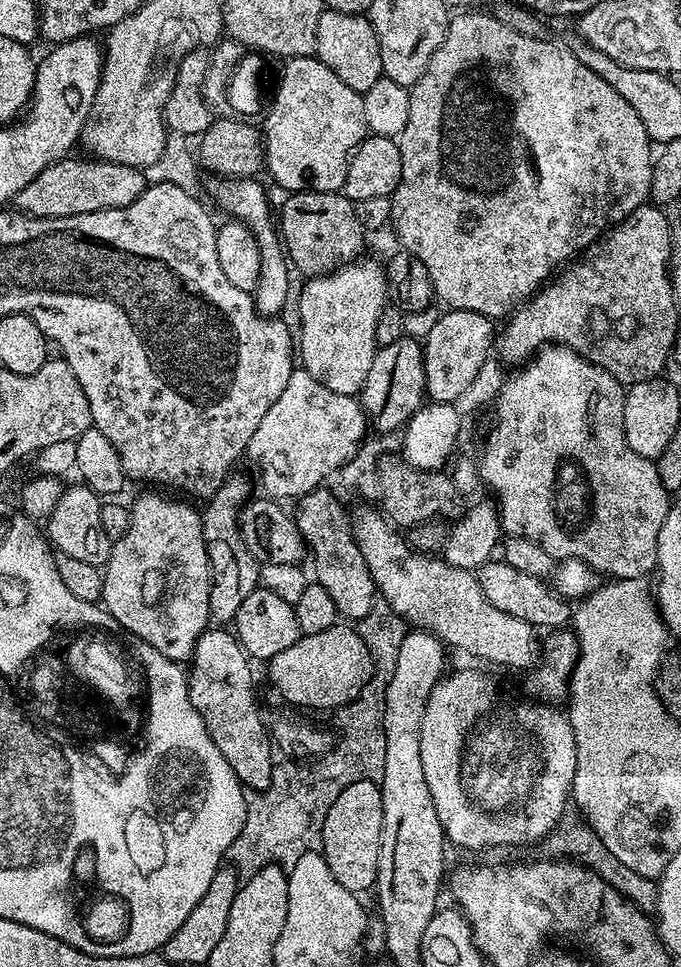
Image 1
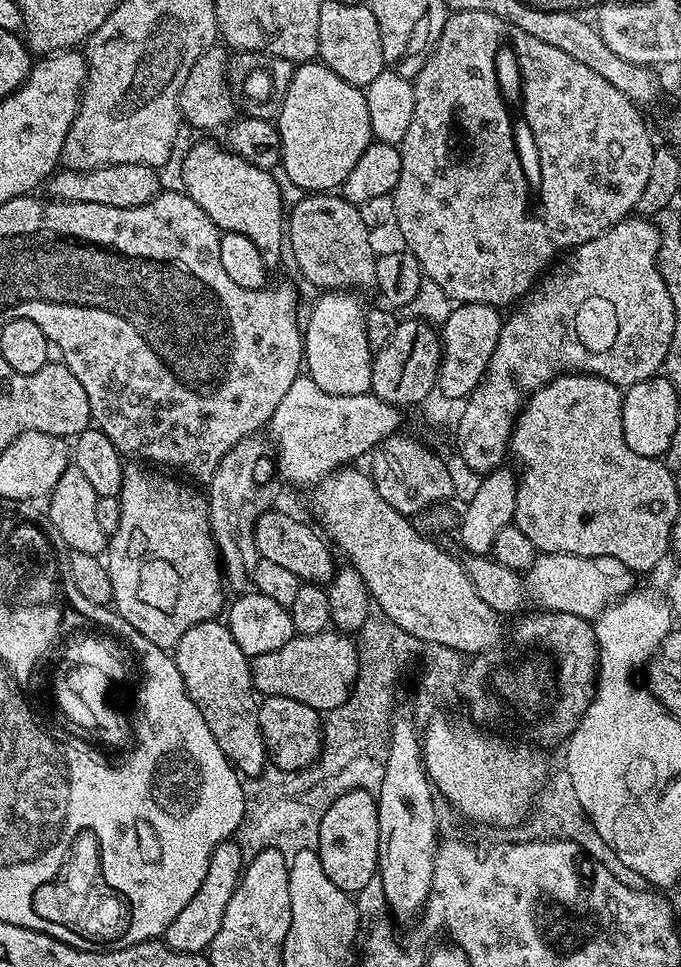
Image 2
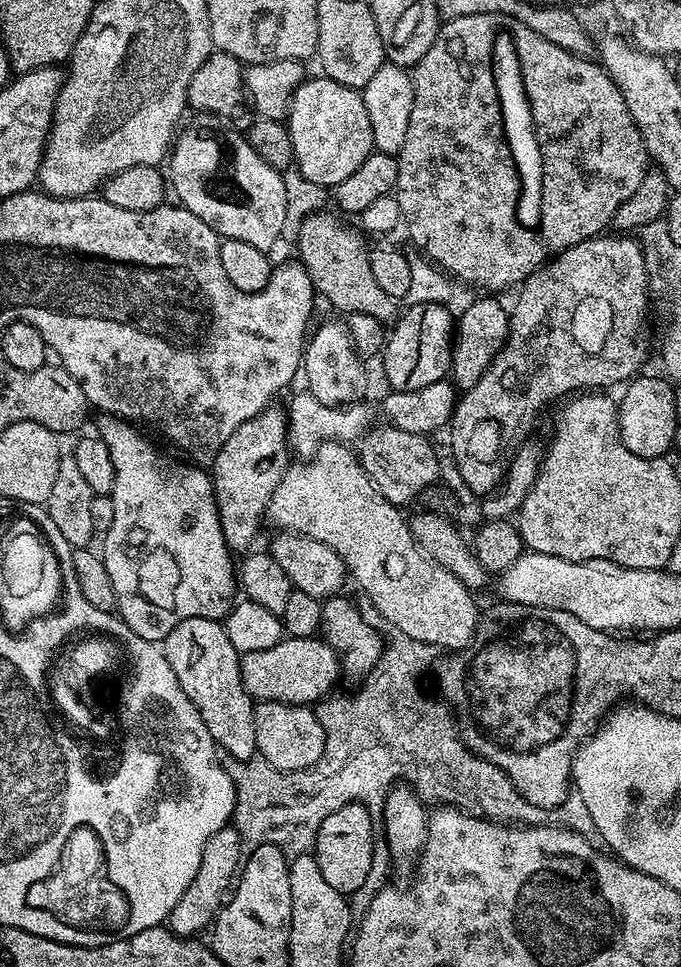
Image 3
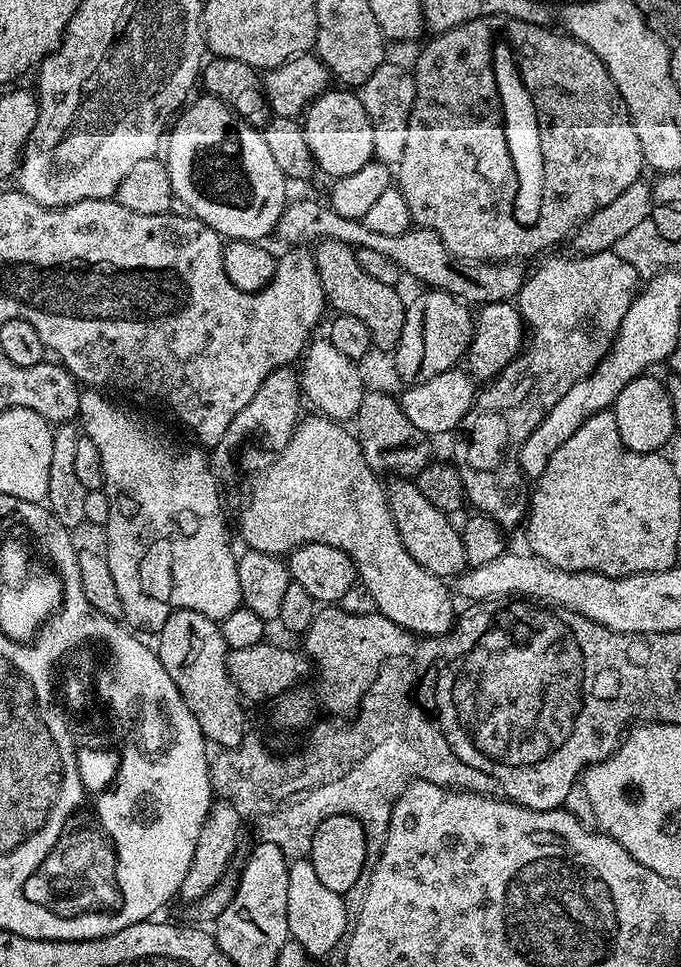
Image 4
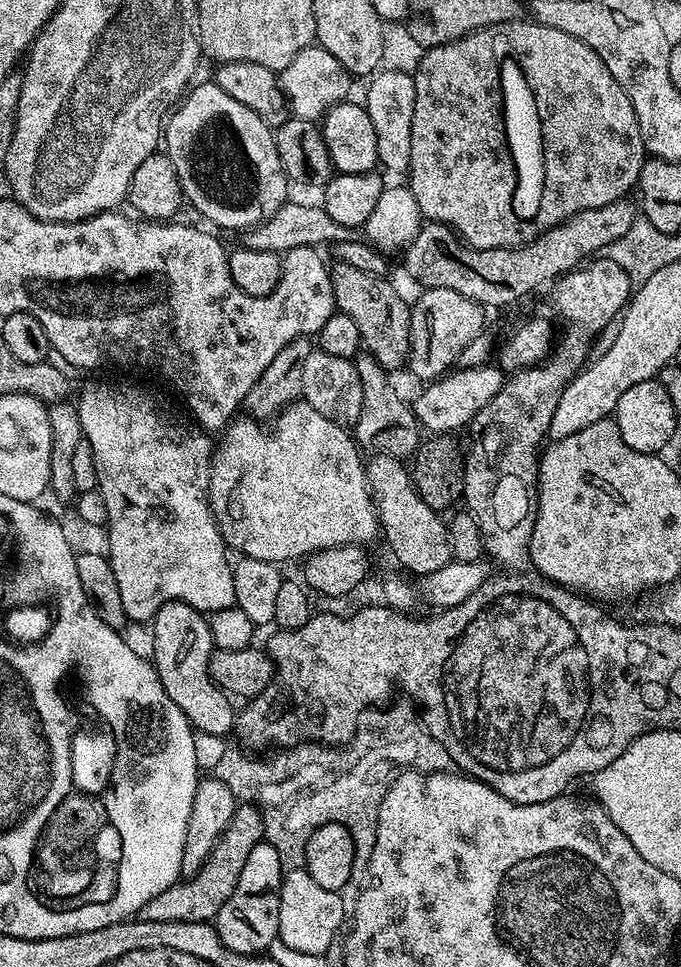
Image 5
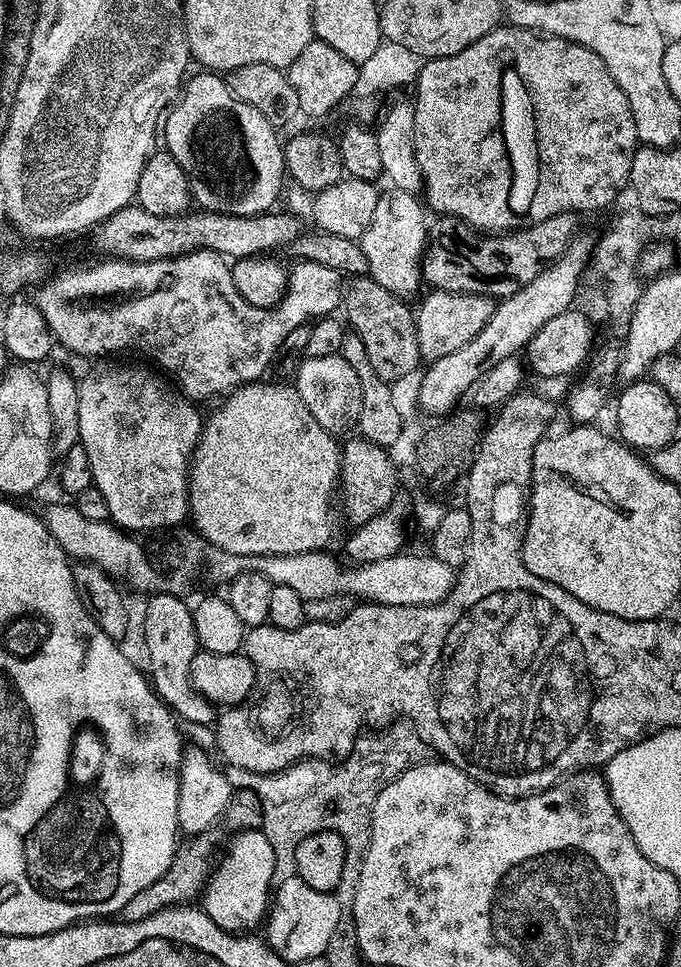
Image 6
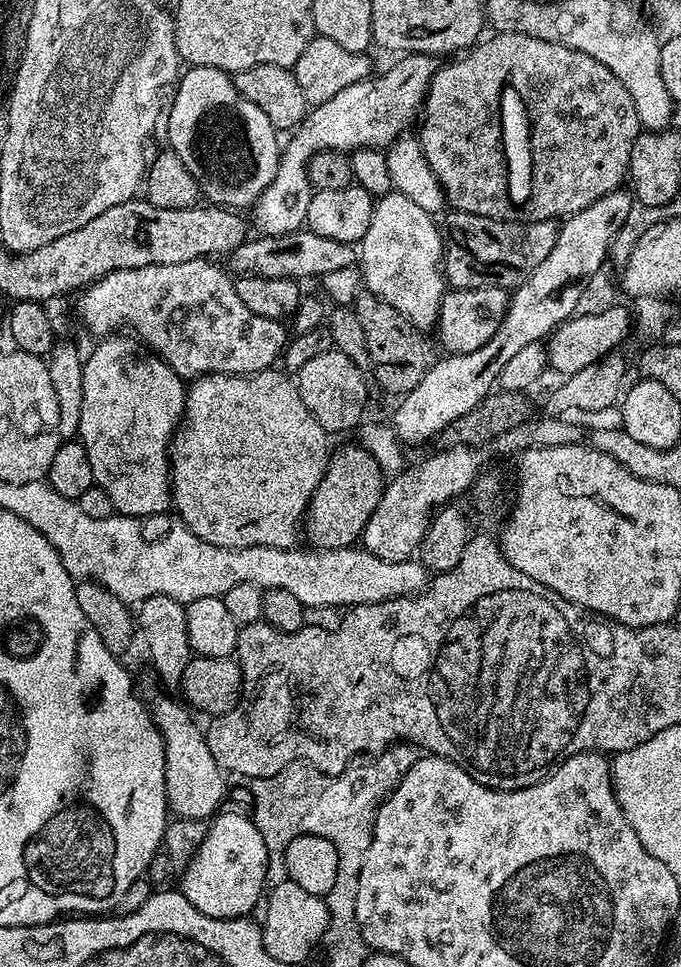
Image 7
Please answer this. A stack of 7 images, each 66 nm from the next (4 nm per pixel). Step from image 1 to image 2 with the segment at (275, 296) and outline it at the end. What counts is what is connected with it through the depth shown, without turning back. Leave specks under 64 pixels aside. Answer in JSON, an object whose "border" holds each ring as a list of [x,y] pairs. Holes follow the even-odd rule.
{"border":[[[204,140],[196,144],[180,160],[182,166],[182,182],[184,195],[198,202],[200,209],[216,223],[217,229],[224,232],[246,234],[254,246],[258,246],[258,254],[262,254],[262,262],[266,262],[269,270],[276,270],[280,264],[280,255],[286,252],[286,204],[280,197],[280,184],[272,177],[273,173],[266,168],[259,168],[246,162],[238,154],[228,151],[223,143],[215,144],[212,140]]]}

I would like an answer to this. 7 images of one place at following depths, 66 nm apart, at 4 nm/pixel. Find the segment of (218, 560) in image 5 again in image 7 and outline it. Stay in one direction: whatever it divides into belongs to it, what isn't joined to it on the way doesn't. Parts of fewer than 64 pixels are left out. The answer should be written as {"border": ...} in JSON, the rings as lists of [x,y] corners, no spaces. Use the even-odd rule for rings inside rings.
{"border":[[[109,334],[97,343],[100,345],[89,356],[87,353],[82,370],[82,422],[78,440],[90,458],[95,487],[110,494],[110,502],[114,502],[119,515],[156,516],[169,511],[172,503],[168,453],[176,429],[184,419],[186,384],[165,360],[149,351],[139,339],[124,335]]]}

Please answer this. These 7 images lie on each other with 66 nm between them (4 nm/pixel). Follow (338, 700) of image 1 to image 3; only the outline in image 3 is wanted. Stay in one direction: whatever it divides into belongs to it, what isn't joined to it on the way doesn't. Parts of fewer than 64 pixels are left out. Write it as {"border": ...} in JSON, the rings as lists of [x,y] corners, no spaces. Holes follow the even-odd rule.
{"border":[[[288,636],[279,640],[270,650],[254,650],[246,652],[240,658],[240,673],[242,686],[248,691],[253,701],[269,700],[270,702],[312,706],[320,700],[336,684],[336,679],[341,679],[342,669],[340,658],[323,638],[294,638]]]}

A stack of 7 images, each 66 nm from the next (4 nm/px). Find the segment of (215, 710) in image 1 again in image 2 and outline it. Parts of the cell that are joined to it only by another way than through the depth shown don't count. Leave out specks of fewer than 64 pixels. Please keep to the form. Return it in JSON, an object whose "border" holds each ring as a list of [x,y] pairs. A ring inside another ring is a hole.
{"border":[[[214,619],[190,626],[176,644],[174,659],[194,706],[198,706],[198,714],[206,718],[214,742],[232,761],[232,767],[244,778],[262,775],[270,757],[258,724],[258,693],[252,686],[252,665],[250,657],[242,654],[238,642],[234,642],[227,623]]]}

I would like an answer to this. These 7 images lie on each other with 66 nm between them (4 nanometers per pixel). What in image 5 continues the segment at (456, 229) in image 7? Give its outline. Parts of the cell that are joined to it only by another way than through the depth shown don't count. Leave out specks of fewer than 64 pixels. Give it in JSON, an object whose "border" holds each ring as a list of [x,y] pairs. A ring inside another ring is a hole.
{"border":[[[625,198],[606,206],[582,210],[561,224],[555,224],[523,248],[469,248],[445,224],[424,222],[415,238],[403,249],[404,268],[410,279],[420,283],[421,289],[455,290],[462,294],[462,298],[483,304],[485,309],[504,308],[522,299],[527,292],[534,291],[539,284],[547,285],[565,272],[581,267],[593,254],[603,253],[610,242],[621,238],[638,217],[637,205],[630,201]]]}

